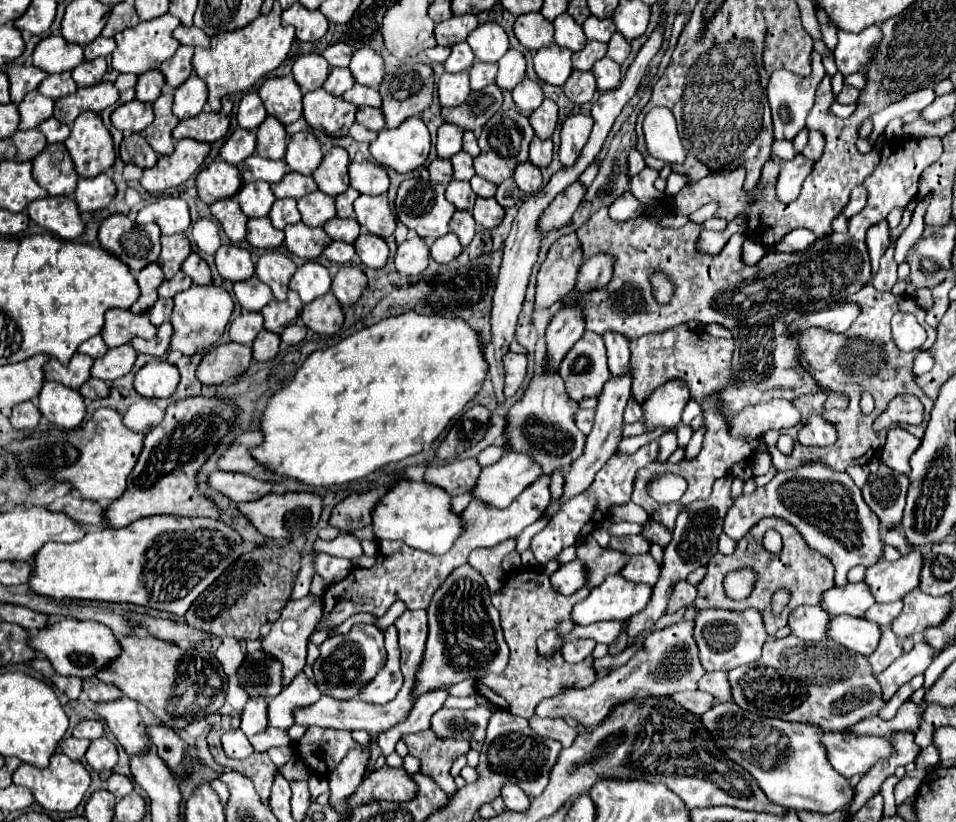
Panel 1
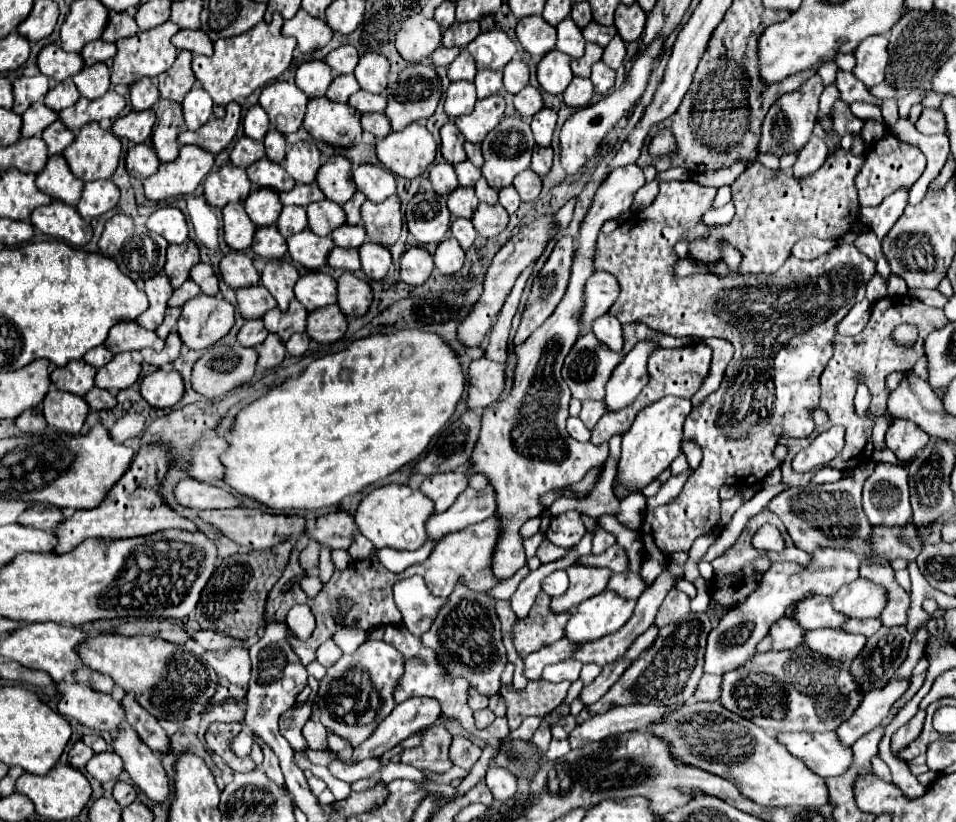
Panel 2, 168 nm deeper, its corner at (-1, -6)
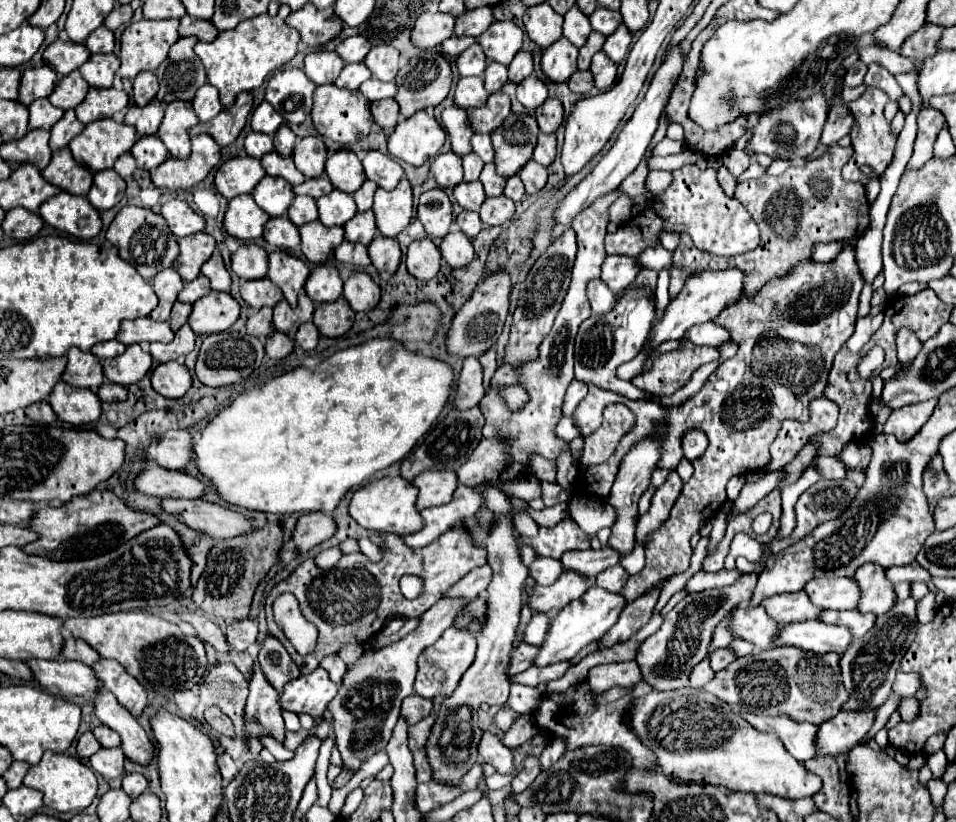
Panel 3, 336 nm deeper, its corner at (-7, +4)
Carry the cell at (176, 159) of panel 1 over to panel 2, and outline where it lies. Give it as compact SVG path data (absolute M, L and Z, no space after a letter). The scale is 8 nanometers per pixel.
M182 145L176 161L162 163L154 177L144 181L144 193L150 201L162 201L176 195L192 193L210 173L214 155L198 145Z

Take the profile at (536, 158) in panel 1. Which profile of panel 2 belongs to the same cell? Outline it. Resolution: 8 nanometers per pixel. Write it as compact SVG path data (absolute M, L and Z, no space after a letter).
M534 147L534 155L532 155L532 165L530 169L536 171L536 175L544 177L552 167L552 147Z

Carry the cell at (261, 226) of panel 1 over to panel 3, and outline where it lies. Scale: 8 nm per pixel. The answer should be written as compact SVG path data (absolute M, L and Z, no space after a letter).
M286 215L268 221L268 225L264 227L264 239L268 241L268 245L278 249L294 249L300 243L298 227L292 225Z

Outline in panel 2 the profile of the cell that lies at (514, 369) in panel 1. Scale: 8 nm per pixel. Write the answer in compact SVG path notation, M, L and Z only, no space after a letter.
M476 359L468 367L468 409L488 407L494 403L504 389L504 363L490 359Z

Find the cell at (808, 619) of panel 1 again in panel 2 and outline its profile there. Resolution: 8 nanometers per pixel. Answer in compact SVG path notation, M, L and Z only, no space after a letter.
M790 617L778 619L774 627L770 627L768 635L772 637L772 649L782 651L782 649L796 649L802 643L802 627L792 621Z

